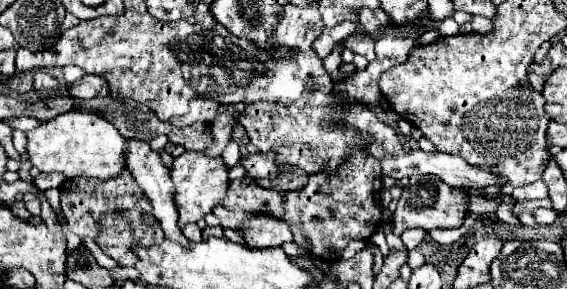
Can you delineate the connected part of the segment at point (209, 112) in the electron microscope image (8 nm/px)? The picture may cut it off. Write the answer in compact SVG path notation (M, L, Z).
M192 99L190 101L190 111L186 115L182 115L182 117L172 117L170 123L176 125L176 127L186 127L186 125L192 125L196 121L212 123L214 117L216 117L216 109L218 109L218 103L214 103L214 101Z

